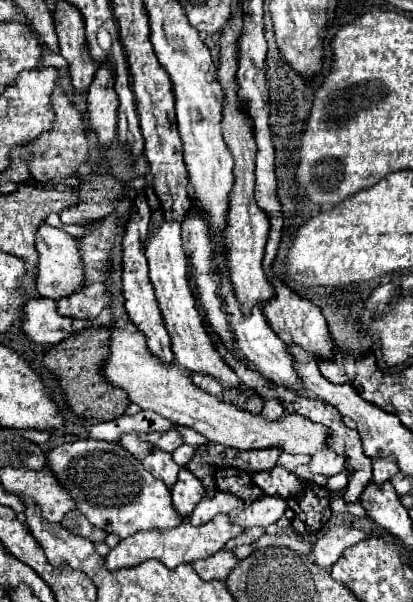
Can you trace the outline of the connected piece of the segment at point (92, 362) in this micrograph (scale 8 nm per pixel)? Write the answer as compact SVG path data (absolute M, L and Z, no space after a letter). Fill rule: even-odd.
M107 323L105 327L81 329L79 333L73 333L65 341L61 341L53 349L49 349L49 353L43 359L45 367L51 369L59 377L61 389L65 391L71 411L85 419L95 417L95 419L103 419L103 421L113 421L113 419L121 417L131 403L127 393L123 389L111 385L105 379L105 375L101 373L103 363L109 355L109 335L111 335L109 327L113 327L113 323Z

